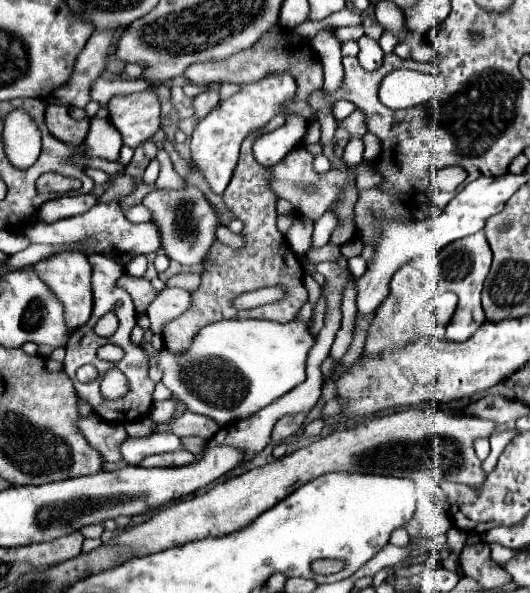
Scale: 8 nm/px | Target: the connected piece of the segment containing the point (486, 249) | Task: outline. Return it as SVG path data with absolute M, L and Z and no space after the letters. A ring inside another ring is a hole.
M477 232L471 234L467 238L455 240L453 244L445 246L439 254L441 258L441 276L445 280L445 288L453 294L457 294L459 304L457 304L457 312L453 316L453 320L447 326L445 338L447 340L467 340L469 336L473 336L473 332L485 322L485 314L481 308L481 288L483 288L483 280L489 274L491 268L491 260L493 260L493 252L491 246L485 238L485 232Z

